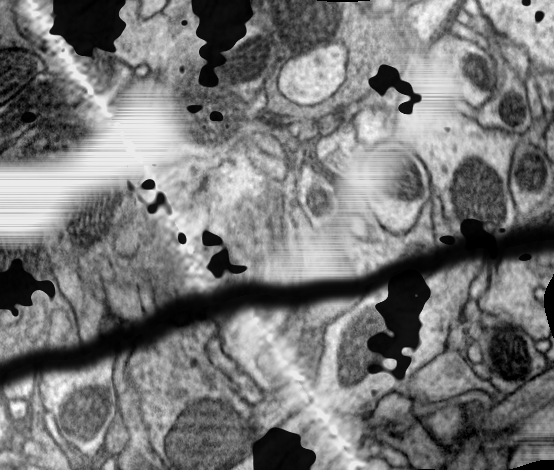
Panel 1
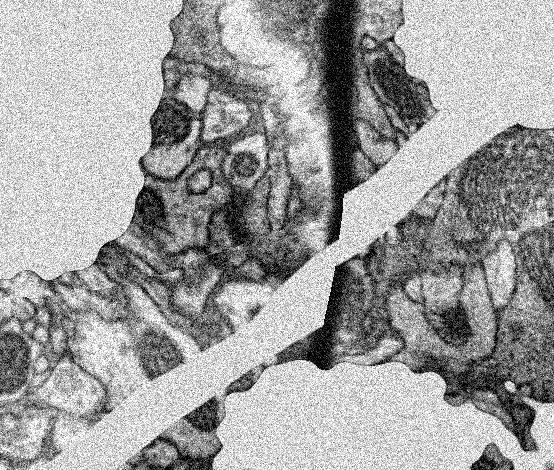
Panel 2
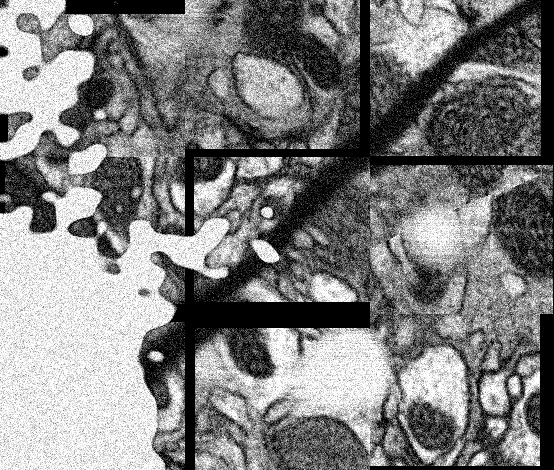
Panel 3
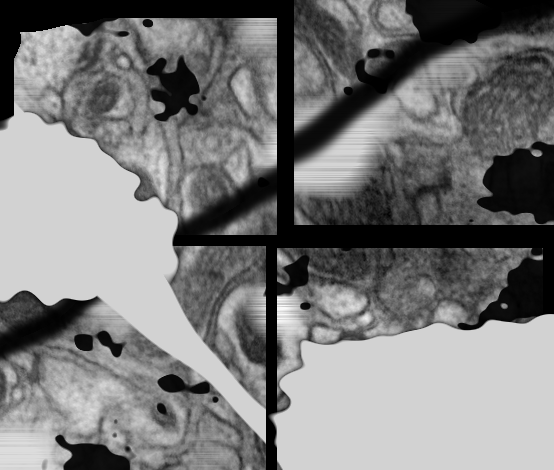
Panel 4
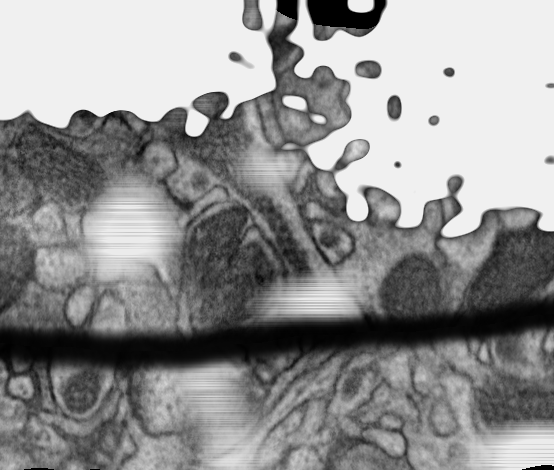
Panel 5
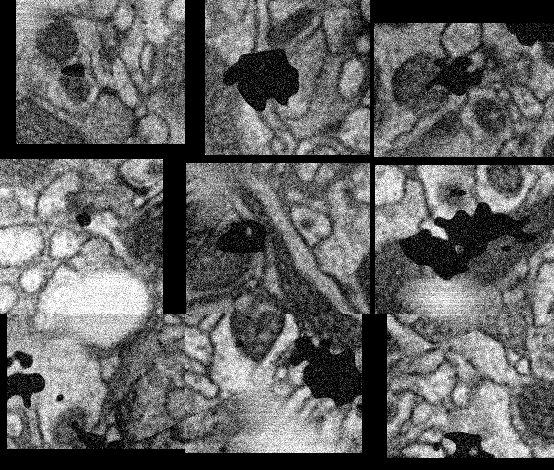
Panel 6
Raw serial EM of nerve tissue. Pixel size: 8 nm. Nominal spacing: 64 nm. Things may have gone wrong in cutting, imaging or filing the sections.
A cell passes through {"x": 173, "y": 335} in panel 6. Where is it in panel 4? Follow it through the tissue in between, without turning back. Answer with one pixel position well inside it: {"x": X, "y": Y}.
{"x": 314, "y": 318}

